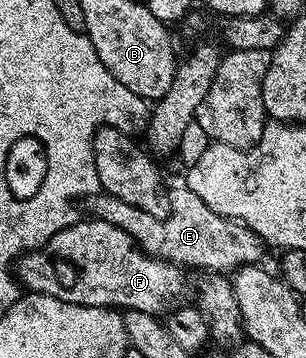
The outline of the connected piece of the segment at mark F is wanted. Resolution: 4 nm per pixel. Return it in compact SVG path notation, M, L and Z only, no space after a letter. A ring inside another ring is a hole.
M79 218L75 224L52 234L42 247L23 251L16 261L19 285L27 293L39 292L69 304L165 313L186 284L182 273L185 271L169 260L158 260L143 252L124 229L112 226L112 222L89 219Z

